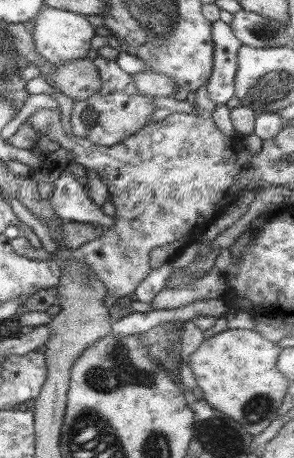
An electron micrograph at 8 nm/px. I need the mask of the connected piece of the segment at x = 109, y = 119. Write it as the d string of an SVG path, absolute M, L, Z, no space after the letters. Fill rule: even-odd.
M97 56L93 63L100 71L102 90L84 101L74 101L73 111L71 111L72 135L89 139L99 147L112 147L124 141L125 137L134 135L148 123L151 114L157 110L151 104L151 100L156 97L141 95L135 87L132 77L117 65L115 59ZM87 108L91 108L97 114L97 120L90 129L83 124L83 112Z

